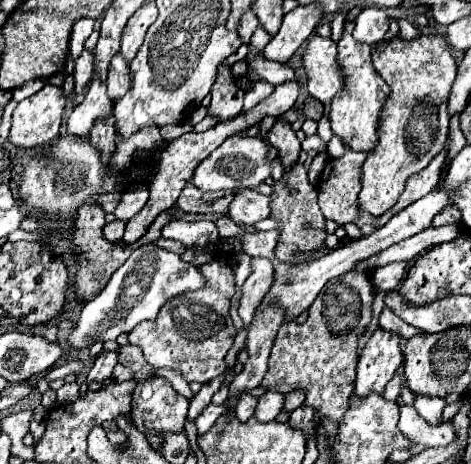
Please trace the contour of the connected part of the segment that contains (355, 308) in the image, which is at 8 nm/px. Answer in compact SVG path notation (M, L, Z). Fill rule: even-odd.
M351 271L341 275L321 289L309 307L305 323L299 325L297 321L289 321L281 325L271 349L269 369L261 385L279 393L289 393L293 389L307 391L305 405L319 411L319 427L327 433L337 431L337 421L341 421L349 407L349 397L355 389L357 341L371 321L371 303L373 287L367 273Z

